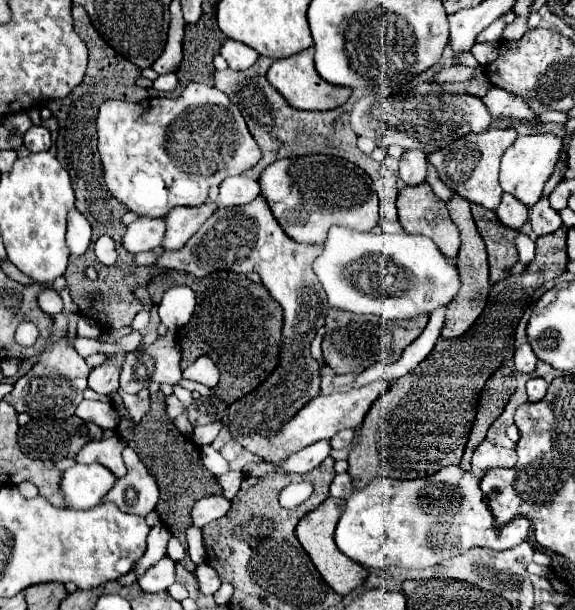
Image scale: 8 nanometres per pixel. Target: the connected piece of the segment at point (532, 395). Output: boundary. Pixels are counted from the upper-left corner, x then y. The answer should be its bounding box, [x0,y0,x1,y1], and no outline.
[526,377,548,401]

